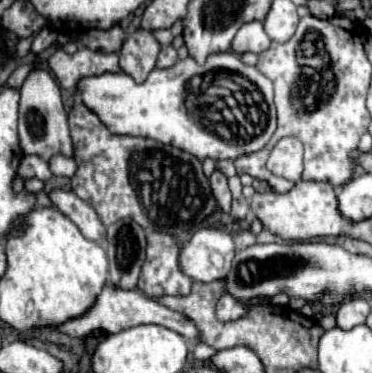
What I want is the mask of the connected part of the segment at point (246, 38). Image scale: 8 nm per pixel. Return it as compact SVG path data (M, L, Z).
M255 20L255 22L247 22L247 24L243 24L239 28L239 32L233 38L231 50L237 52L237 54L243 54L243 52L261 54L269 46L271 46L271 40L269 40L269 36L263 30L263 22Z

